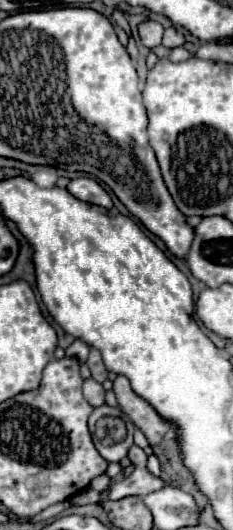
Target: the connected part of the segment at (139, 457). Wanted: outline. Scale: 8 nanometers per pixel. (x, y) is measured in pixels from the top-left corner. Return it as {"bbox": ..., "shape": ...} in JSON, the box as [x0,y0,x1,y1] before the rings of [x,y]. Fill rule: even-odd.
{"bbox":[106,445,166,501],"shape":[[[132,445],[128,449],[128,457],[132,459],[134,471],[126,479],[122,479],[122,481],[118,481],[118,483],[108,487],[108,497],[106,499],[110,499],[110,501],[122,499],[122,497],[130,497],[130,495],[142,497],[142,495],[148,495],[150,491],[156,491],[158,487],[166,485],[160,477],[154,477],[146,469],[146,453],[140,447]]]}

